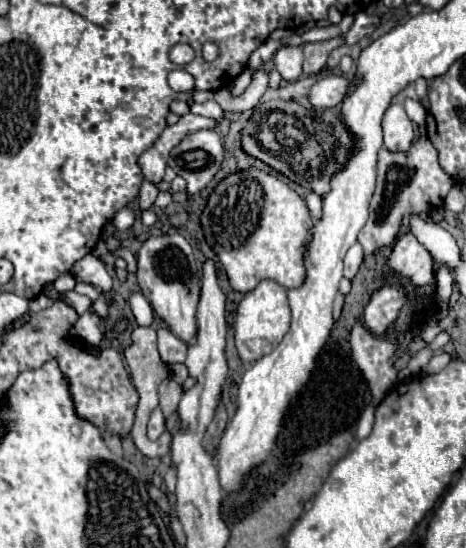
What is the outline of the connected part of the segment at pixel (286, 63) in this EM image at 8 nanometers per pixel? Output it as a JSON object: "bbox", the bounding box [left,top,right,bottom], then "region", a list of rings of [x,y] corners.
{"bbox":[274,46,302,80],"region":[[[282,46],[274,54],[274,66],[284,80],[296,80],[302,76],[302,48],[300,46]]]}

